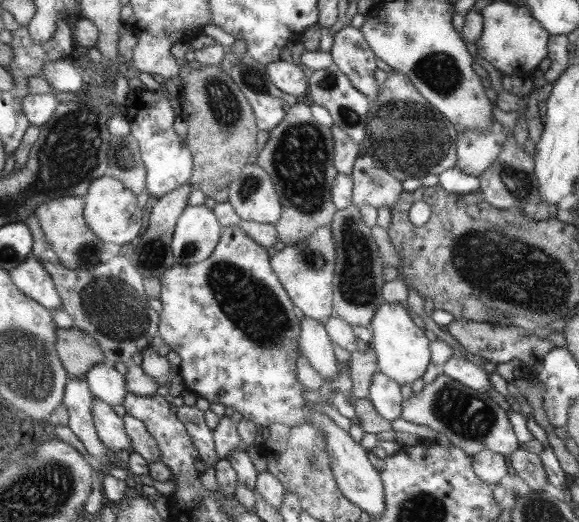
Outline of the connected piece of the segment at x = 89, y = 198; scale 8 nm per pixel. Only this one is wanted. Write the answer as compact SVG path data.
M104 175L92 181L84 197L85 204L82 215L84 221L92 231L104 242L112 244L128 244L132 242L142 230L142 208L136 204L134 191L128 190L119 179Z

